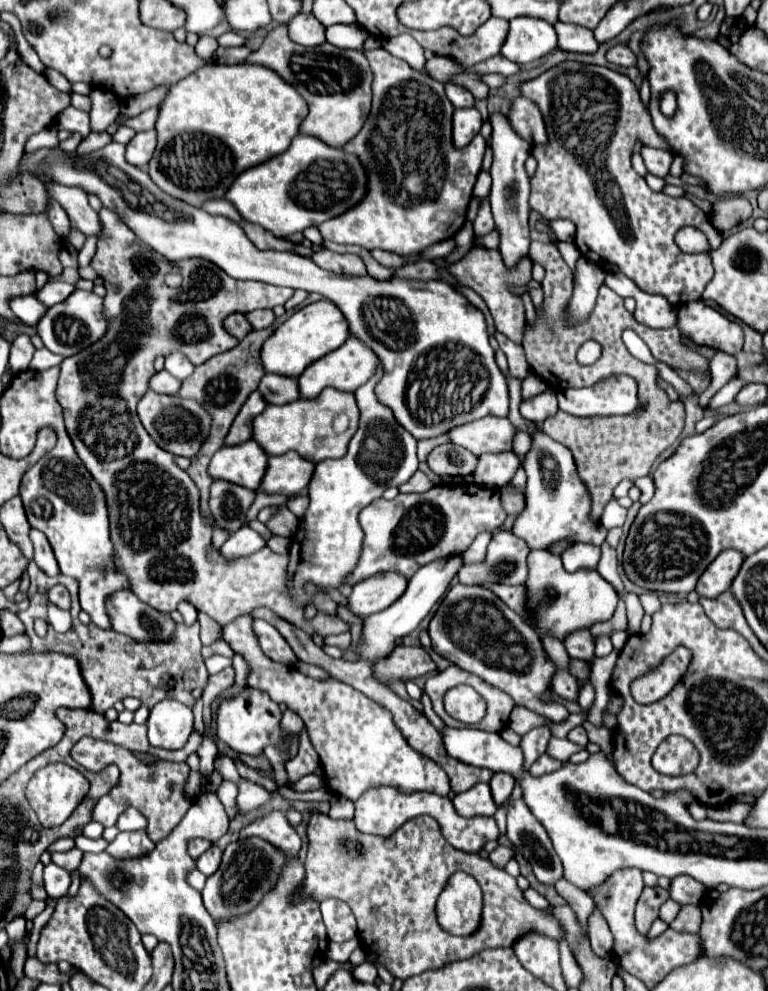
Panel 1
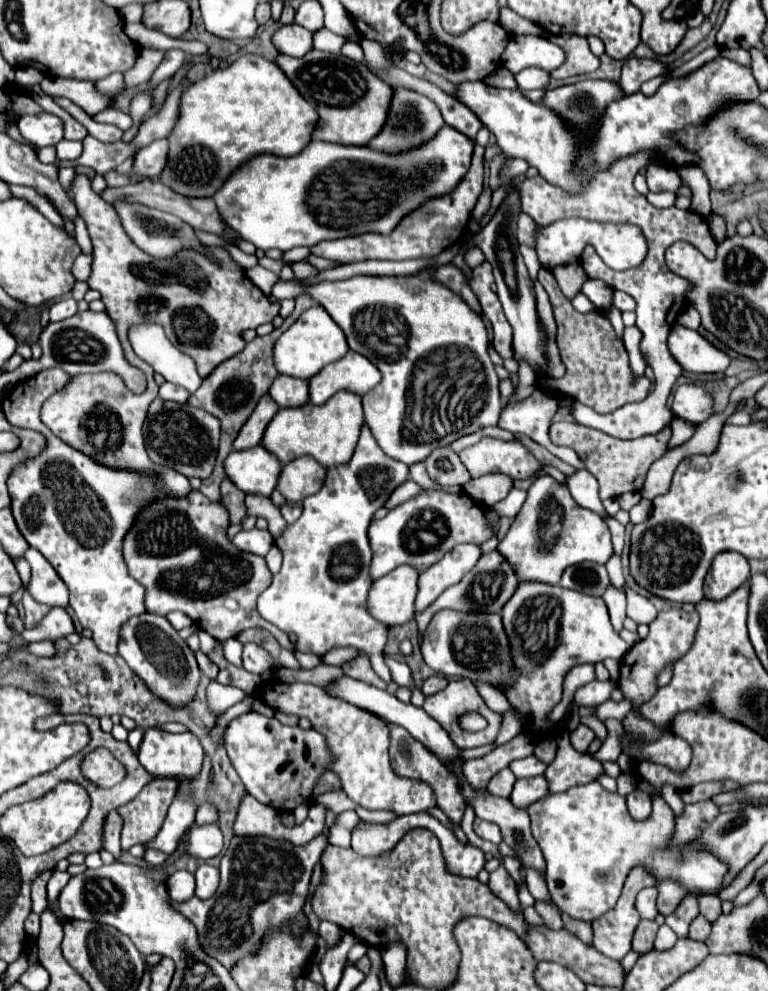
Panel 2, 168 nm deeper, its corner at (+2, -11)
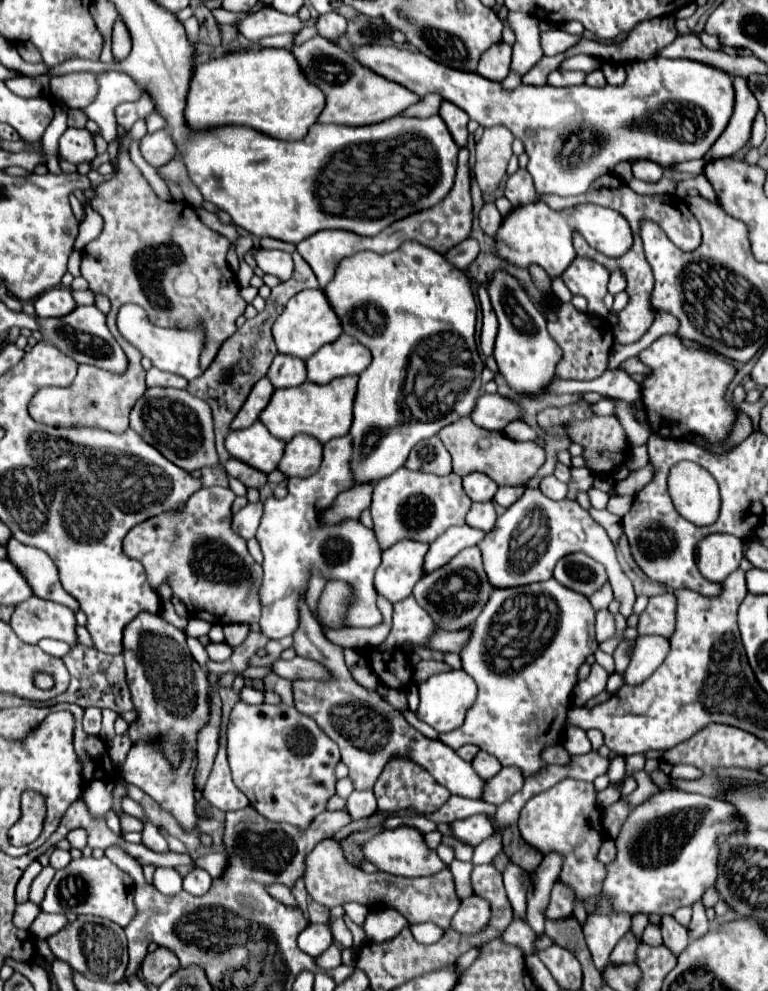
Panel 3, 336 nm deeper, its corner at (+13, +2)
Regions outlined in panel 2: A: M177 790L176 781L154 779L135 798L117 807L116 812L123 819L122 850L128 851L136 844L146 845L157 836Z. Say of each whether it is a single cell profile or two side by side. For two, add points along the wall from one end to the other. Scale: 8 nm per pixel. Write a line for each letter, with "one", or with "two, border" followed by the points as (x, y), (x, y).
A: one

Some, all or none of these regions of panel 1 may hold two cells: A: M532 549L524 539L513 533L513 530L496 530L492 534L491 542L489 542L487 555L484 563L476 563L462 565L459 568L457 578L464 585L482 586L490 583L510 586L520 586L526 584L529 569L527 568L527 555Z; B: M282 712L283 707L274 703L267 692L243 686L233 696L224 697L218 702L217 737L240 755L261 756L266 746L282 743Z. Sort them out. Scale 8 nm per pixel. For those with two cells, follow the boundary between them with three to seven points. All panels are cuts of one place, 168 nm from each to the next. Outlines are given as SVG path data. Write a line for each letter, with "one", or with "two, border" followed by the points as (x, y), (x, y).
A: one
B: one

